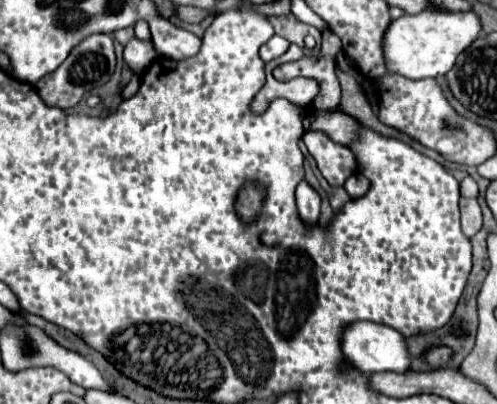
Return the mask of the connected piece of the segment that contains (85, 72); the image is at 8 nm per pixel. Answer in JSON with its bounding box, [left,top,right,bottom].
[39,34,117,110]

